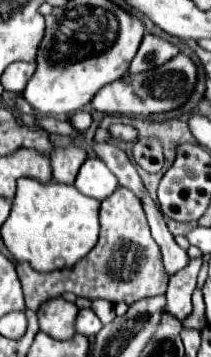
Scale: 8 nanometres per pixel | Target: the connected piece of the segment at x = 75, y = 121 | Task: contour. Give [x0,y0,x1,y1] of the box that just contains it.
[69,110,93,130]

